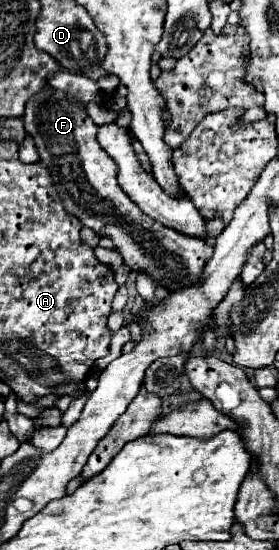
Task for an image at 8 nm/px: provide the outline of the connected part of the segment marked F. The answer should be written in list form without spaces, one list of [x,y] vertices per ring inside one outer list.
[[[41,91],[29,99],[23,115],[25,131],[33,137],[37,153],[41,157],[41,163],[49,167],[51,181],[57,187],[57,193],[61,197],[63,207],[67,213],[73,213],[83,225],[91,227],[95,233],[109,237],[115,243],[115,251],[123,257],[123,263],[133,271],[133,273],[143,273],[151,277],[155,283],[167,287],[169,291],[181,289],[187,281],[199,281],[201,273],[205,269],[205,263],[209,261],[209,255],[213,255],[213,247],[201,239],[201,237],[191,237],[183,235],[175,229],[169,229],[161,225],[159,221],[153,221],[149,215],[145,215],[119,187],[117,183],[117,165],[105,151],[101,151],[95,135],[97,135],[97,125],[93,119],[85,113],[83,105],[69,105],[65,99],[63,91]]]

